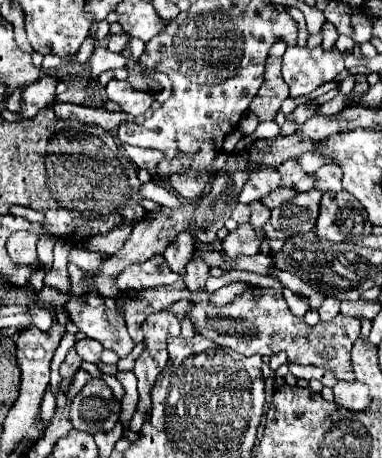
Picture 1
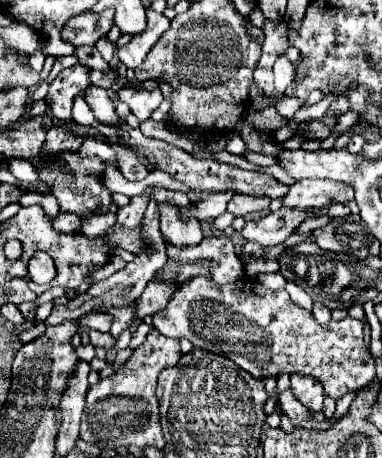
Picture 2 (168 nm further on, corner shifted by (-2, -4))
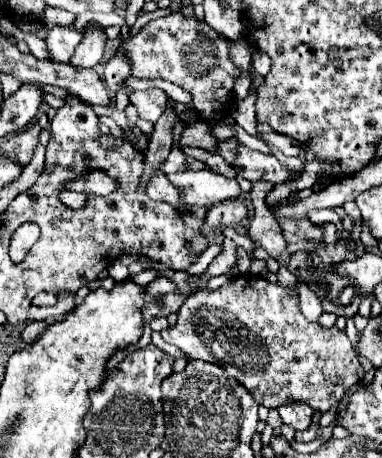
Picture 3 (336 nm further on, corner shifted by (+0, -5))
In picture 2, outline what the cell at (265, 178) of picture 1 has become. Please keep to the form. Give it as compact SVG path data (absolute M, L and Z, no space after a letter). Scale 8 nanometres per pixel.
M233 195L233 199L229 201L227 209L235 215L235 217L243 217L245 213L251 211L261 211L267 209L271 203L269 197L255 197L255 195Z

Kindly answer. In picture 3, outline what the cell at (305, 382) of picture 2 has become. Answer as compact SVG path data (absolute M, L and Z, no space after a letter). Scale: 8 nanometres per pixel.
M283 404L279 408L279 416L283 424L295 428L295 430L307 430L313 420L313 410L307 404Z

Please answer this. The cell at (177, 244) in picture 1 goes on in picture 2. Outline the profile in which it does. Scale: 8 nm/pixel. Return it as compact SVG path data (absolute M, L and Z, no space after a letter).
M161 205L161 233L171 245L195 245L203 239L203 231L197 219L181 219L179 207Z

